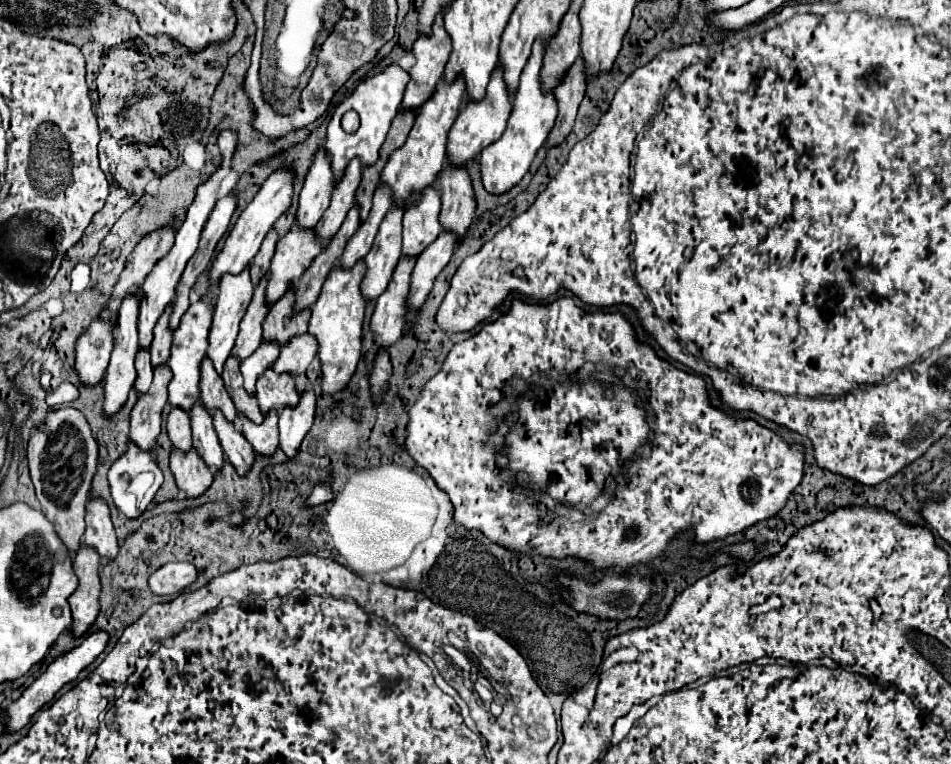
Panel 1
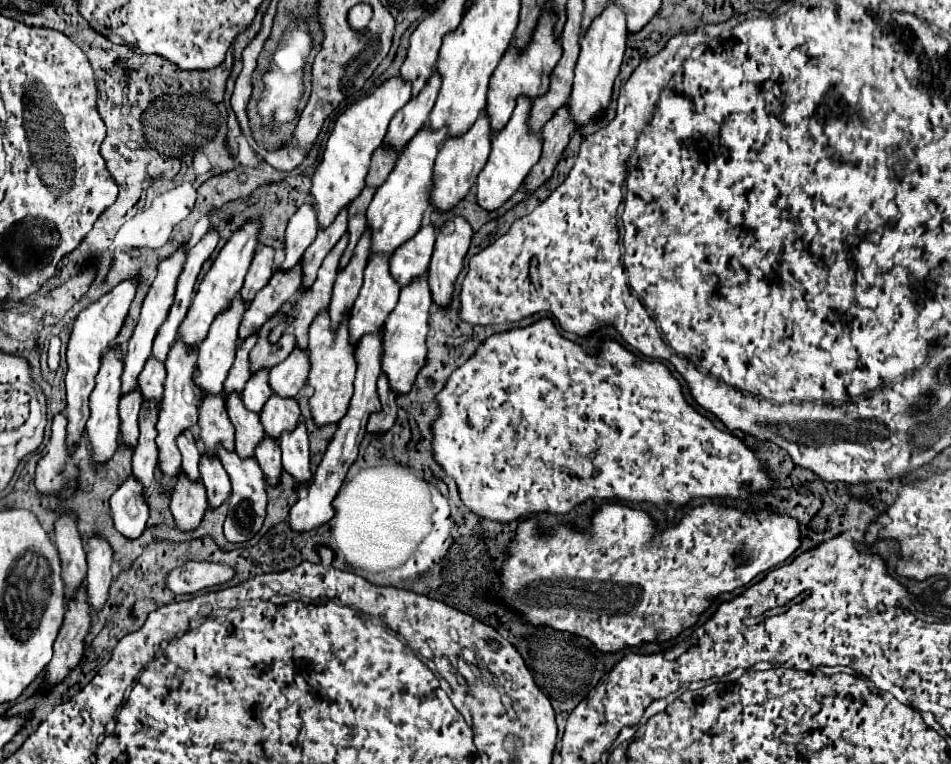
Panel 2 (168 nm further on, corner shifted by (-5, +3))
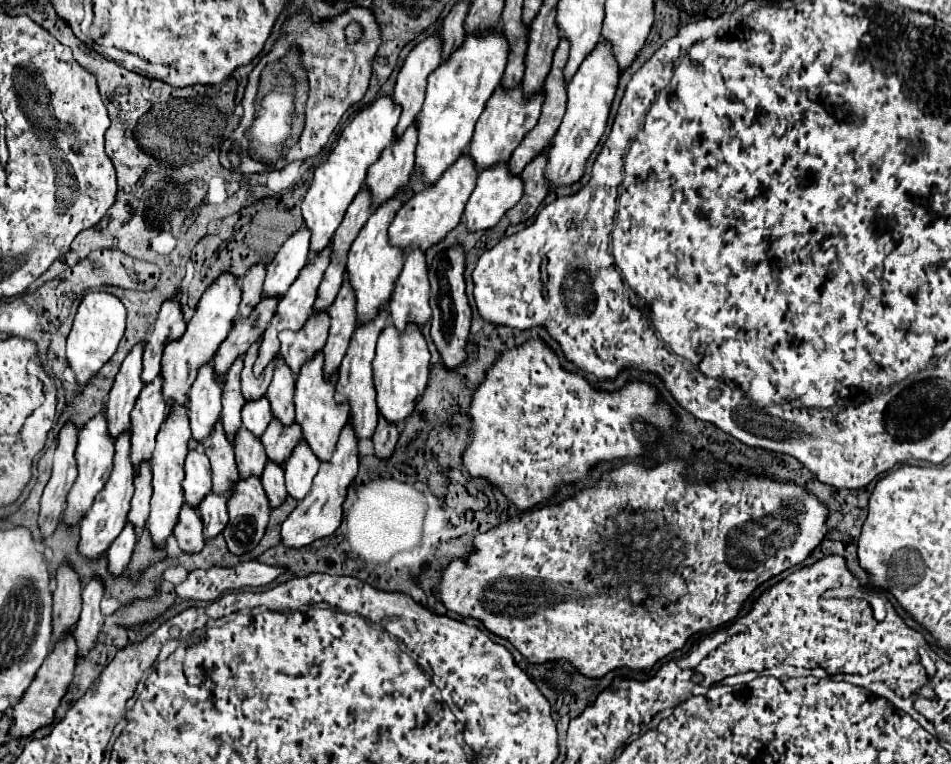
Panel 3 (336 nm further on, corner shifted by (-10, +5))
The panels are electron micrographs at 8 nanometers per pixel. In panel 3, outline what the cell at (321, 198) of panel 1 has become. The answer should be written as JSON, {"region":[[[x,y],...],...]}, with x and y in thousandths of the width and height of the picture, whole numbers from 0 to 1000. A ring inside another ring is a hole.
{"region":[[[319,297],[306,308],[300,321],[293,326],[289,339],[281,347],[281,360],[277,368],[277,386],[295,391],[306,370],[312,365],[314,355],[323,347],[327,305]]]}

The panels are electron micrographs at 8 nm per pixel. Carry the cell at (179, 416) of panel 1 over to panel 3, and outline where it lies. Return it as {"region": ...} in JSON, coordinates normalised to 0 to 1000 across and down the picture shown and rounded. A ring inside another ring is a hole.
{"region":[[[207,588],[199,590],[195,601],[195,627],[192,627],[192,645],[195,658],[209,664],[209,656],[222,643],[222,611],[218,596]]]}

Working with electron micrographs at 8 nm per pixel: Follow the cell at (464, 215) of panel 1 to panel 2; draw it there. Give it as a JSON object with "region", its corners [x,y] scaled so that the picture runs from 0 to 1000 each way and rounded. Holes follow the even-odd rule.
{"region":[[[475,284],[461,302],[461,323],[456,321],[456,334],[452,342],[452,381],[456,386],[456,397],[467,399],[473,397],[477,368],[486,352],[488,334],[494,323],[498,302],[488,284]]]}

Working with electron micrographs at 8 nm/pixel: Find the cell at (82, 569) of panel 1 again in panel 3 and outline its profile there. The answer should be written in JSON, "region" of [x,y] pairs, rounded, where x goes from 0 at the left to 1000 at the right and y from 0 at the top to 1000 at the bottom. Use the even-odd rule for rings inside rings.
{"region":[[[70,831],[64,842],[58,844],[58,849],[49,857],[49,865],[41,873],[41,881],[37,886],[37,891],[30,897],[28,907],[22,912],[20,923],[14,925],[14,949],[9,954],[9,962],[12,965],[30,965],[33,959],[37,959],[39,954],[47,952],[47,949],[54,949],[56,946],[56,938],[58,938],[58,928],[62,925],[62,918],[66,915],[68,904],[70,904],[70,897],[75,894],[77,889],[77,876],[81,870],[81,844],[77,839],[75,831]]]}

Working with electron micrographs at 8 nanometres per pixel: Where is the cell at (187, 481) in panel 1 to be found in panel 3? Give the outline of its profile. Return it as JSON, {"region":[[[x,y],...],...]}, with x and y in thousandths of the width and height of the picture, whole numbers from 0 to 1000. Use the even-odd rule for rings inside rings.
{"region":[[[192,661],[190,666],[190,674],[188,674],[188,685],[182,695],[182,700],[186,703],[186,711],[188,711],[188,719],[192,724],[209,724],[216,713],[216,705],[213,705],[213,695],[211,695],[211,674],[207,666],[199,664],[199,661]]]}

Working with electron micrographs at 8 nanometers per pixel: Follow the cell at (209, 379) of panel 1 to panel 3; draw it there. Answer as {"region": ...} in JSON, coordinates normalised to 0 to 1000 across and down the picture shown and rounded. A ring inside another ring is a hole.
{"region":[[[232,551],[226,556],[220,575],[213,580],[213,588],[224,614],[224,645],[243,648],[245,635],[251,627],[251,622],[249,622],[245,582],[239,577]]]}

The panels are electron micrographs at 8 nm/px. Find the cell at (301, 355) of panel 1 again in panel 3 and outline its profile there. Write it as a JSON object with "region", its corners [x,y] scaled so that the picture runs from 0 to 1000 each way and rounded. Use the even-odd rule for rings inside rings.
{"region":[[[293,475],[289,480],[289,488],[279,520],[285,527],[287,546],[293,548],[298,556],[308,556],[310,551],[310,533],[306,527],[308,514],[310,514],[310,491],[306,488],[306,483],[302,483],[302,478]]]}

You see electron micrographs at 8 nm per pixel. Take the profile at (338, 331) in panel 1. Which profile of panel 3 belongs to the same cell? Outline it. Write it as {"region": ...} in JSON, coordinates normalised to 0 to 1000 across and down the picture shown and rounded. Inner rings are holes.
{"region":[[[333,462],[331,470],[323,473],[323,478],[317,483],[317,488],[310,499],[310,520],[308,520],[310,551],[319,564],[319,577],[325,582],[325,588],[331,593],[331,598],[335,603],[348,601],[352,582],[354,582],[354,572],[367,551],[367,530],[365,527],[354,530],[350,522],[352,499],[354,499],[354,491],[350,491],[348,499],[342,499],[342,493],[340,493],[340,465],[338,462]]]}

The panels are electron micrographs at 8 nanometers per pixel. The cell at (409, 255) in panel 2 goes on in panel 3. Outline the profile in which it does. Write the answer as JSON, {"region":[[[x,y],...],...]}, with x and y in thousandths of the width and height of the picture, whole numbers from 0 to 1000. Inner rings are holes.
{"region":[[[432,326],[428,331],[426,347],[415,373],[415,384],[409,394],[409,410],[413,425],[420,433],[428,428],[428,420],[436,420],[436,425],[445,428],[453,418],[451,365],[445,329]]]}

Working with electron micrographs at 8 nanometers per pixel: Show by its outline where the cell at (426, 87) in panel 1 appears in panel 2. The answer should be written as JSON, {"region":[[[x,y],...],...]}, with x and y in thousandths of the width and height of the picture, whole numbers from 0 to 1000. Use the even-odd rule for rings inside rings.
{"region":[[[456,93],[456,98],[450,103],[448,114],[442,119],[440,127],[433,127],[410,158],[408,174],[404,187],[410,187],[414,195],[419,192],[419,198],[437,177],[437,171],[442,166],[448,164],[448,156],[456,140],[456,130],[461,124],[461,96]]]}

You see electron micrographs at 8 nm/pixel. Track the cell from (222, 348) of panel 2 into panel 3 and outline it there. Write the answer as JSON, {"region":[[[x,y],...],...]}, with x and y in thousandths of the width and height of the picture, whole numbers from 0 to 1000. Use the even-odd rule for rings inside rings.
{"region":[[[213,478],[199,514],[199,559],[207,580],[213,580],[230,551],[232,514],[234,504],[226,499],[224,478]]]}

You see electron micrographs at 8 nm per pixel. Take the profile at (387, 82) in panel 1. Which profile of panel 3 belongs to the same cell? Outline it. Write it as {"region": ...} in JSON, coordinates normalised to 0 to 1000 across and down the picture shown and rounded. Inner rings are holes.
{"region":[[[399,127],[394,135],[390,135],[386,143],[380,143],[371,153],[371,158],[361,169],[354,192],[346,200],[344,211],[333,216],[329,240],[317,266],[317,281],[321,297],[327,302],[325,344],[331,339],[333,331],[338,331],[348,318],[348,310],[356,297],[356,289],[361,287],[365,268],[369,268],[373,253],[377,253],[377,247],[382,245],[388,216],[392,216],[399,208],[399,200],[403,200],[407,190],[411,190],[417,158],[420,158],[420,140],[413,135],[411,127]]]}

